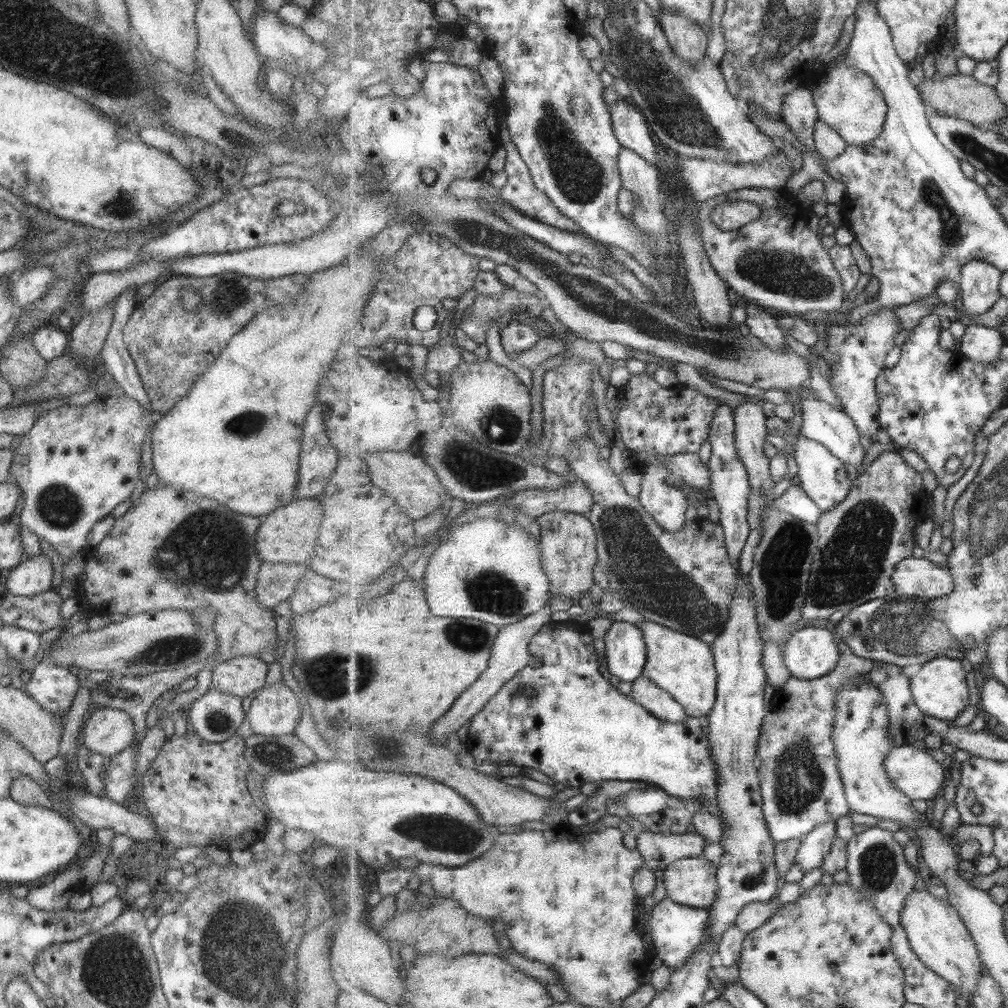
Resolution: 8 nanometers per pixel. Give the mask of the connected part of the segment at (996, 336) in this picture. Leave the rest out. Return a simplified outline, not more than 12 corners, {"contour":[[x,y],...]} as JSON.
{"contour":[[965,328],[962,353],[984,364],[1000,360],[1000,328]]}

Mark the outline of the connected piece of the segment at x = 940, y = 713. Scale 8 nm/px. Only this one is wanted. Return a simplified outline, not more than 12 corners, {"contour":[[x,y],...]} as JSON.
{"contour":[[935,658],[911,676],[927,715],[952,722],[972,704],[962,659]]}

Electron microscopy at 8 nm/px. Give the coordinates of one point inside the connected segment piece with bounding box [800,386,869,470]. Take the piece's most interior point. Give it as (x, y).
(824, 423)

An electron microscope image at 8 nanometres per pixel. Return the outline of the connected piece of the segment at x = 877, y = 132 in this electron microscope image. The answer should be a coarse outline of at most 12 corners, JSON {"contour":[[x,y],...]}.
{"contour":[[846,64],[816,80],[820,120],[850,145],[884,133],[890,106],[870,74]]}

